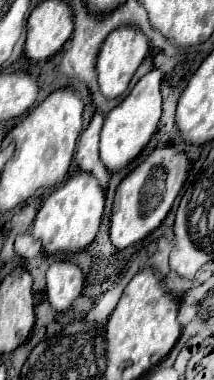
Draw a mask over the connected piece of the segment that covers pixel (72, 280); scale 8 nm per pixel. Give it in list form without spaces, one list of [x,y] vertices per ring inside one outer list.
[[[55,260],[47,268],[45,294],[53,310],[63,312],[83,290],[83,272],[71,260]]]

